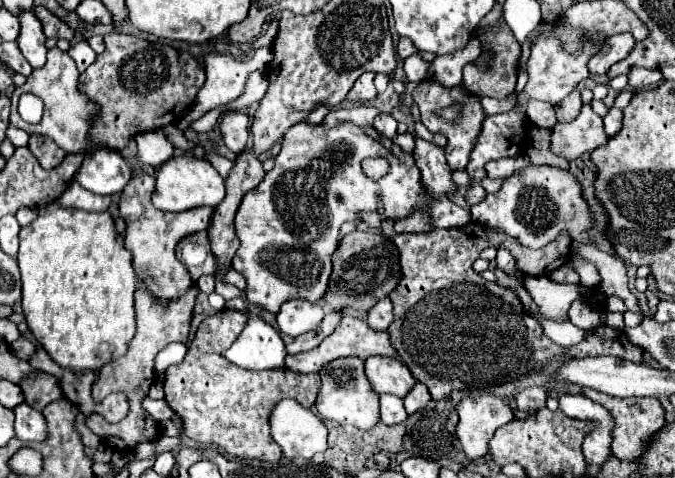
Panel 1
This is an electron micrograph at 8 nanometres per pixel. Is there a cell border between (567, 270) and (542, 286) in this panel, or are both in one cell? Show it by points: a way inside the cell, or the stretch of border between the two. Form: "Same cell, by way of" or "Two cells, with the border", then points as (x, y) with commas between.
Two cells, with the border (548, 276), (549, 279), (551, 279), (551, 281), (556, 281), (557, 283), (562, 284), (576, 285), (578, 288)

